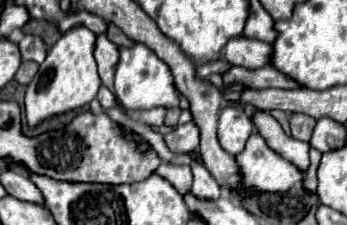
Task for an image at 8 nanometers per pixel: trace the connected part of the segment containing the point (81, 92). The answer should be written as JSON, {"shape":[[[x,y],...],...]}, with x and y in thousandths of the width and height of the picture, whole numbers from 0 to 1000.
{"shape":[[[222,116],[187,142],[147,204],[130,276],[112,293],[107,338],[78,373],[72,400],[72,524],[84,569],[112,560],[118,542],[153,516],[222,489],[256,462],[280,427],[280,400],[291,391],[291,356],[268,258],[268,204],[274,204],[274,151],[245,116]]]}

